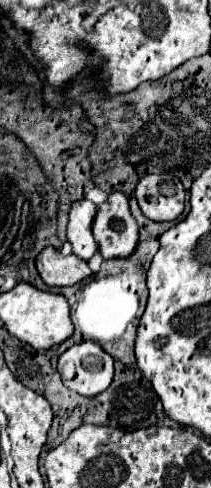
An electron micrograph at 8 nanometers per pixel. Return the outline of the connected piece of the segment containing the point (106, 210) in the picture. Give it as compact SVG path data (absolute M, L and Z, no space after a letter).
M113 192L109 194L109 200L99 206L93 234L105 260L129 258L135 252L139 232L137 222L129 212L129 200L125 194Z

